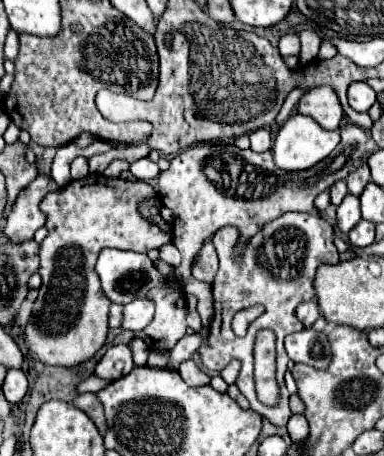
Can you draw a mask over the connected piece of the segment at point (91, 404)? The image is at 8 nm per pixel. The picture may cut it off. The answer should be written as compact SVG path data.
M81 394L73 400L73 406L77 406L79 410L83 410L99 428L99 432L105 432L105 416L103 416L103 406L99 406L99 400L95 398L95 394Z

